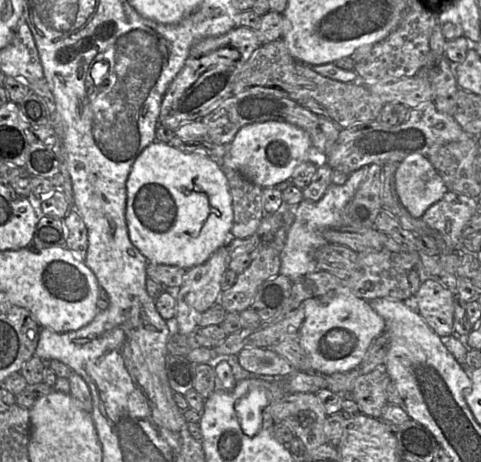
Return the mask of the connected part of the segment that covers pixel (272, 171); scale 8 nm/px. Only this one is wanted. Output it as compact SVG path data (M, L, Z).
M266 121L243 125L224 148L215 148L214 158L223 168L239 172L261 188L275 187L291 179L296 170L312 156L309 134L287 122Z

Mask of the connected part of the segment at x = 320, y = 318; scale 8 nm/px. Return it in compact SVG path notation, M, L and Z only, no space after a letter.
M339 295L311 309L299 329L300 345L312 372L322 376L345 373L359 368L372 341L382 335L385 328L384 319L371 307L370 302L353 295Z

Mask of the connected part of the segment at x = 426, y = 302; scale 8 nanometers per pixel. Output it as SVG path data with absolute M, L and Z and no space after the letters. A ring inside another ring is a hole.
M426 278L415 294L416 311L440 337L452 335L453 292L437 278Z

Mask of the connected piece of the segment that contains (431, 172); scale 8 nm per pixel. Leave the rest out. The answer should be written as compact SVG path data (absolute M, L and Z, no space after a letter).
M411 154L398 164L395 188L400 202L415 218L440 201L448 189L432 163L424 155Z

